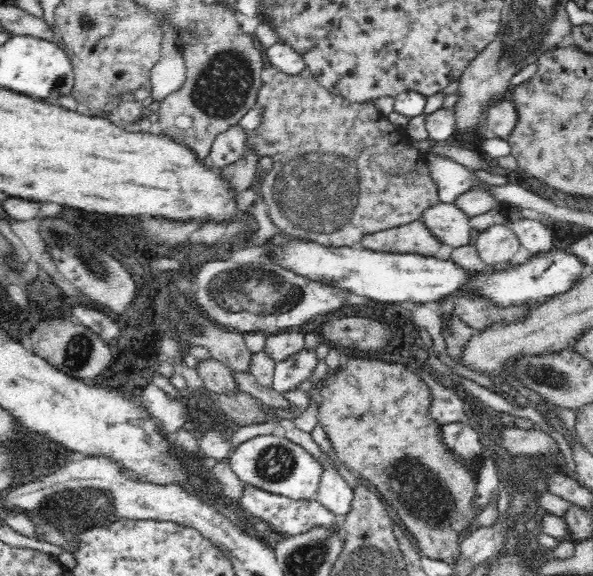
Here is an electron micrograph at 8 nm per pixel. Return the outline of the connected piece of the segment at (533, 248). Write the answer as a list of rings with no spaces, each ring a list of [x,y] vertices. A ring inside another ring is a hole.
[[[519,218],[510,223],[515,232],[518,246],[525,247],[531,256],[548,252],[553,246],[553,232],[537,220]]]

